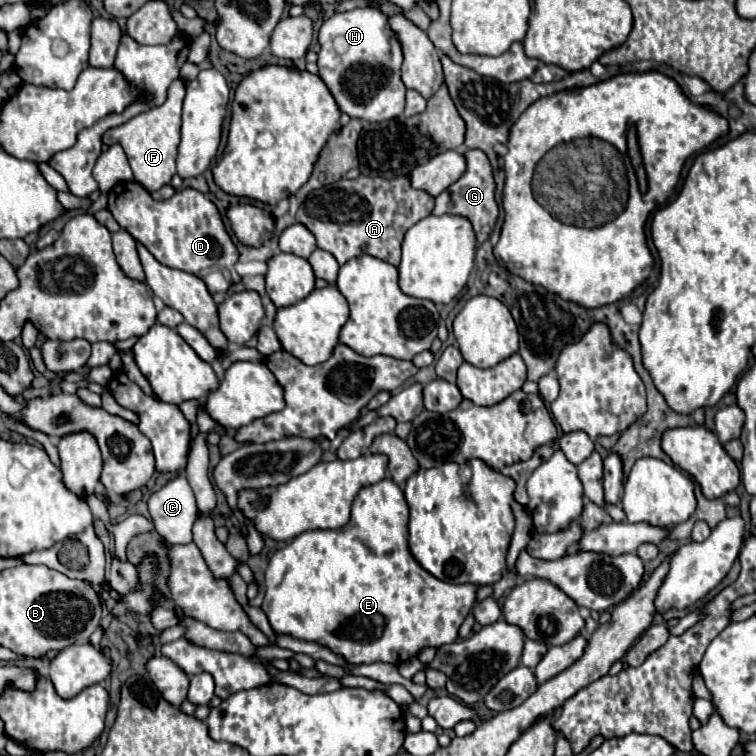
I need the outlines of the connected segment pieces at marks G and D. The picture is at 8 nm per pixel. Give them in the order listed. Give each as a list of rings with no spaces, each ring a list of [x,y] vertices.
[[[465,151],[463,153],[467,159],[467,171],[461,175],[461,179],[457,183],[453,183],[449,189],[445,189],[437,199],[435,199],[435,209],[433,215],[463,215],[471,221],[477,241],[483,243],[489,239],[489,233],[493,231],[495,223],[497,223],[497,201],[495,201],[495,179],[493,179],[493,171],[491,171],[491,163],[487,159],[487,155],[483,151]]]
[[[131,181],[113,187],[109,193],[109,211],[113,213],[115,221],[141,245],[145,245],[159,263],[201,277],[211,293],[227,291],[231,283],[241,279],[233,269],[239,253],[223,227],[217,207],[203,193],[183,189],[171,199],[153,201],[149,191]]]

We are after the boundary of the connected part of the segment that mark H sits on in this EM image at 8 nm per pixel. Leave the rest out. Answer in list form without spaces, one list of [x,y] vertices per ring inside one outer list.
[[[375,7],[351,9],[325,19],[319,29],[319,77],[329,87],[339,109],[351,119],[389,121],[403,113],[405,85],[401,81],[403,51],[389,27],[389,17]]]

